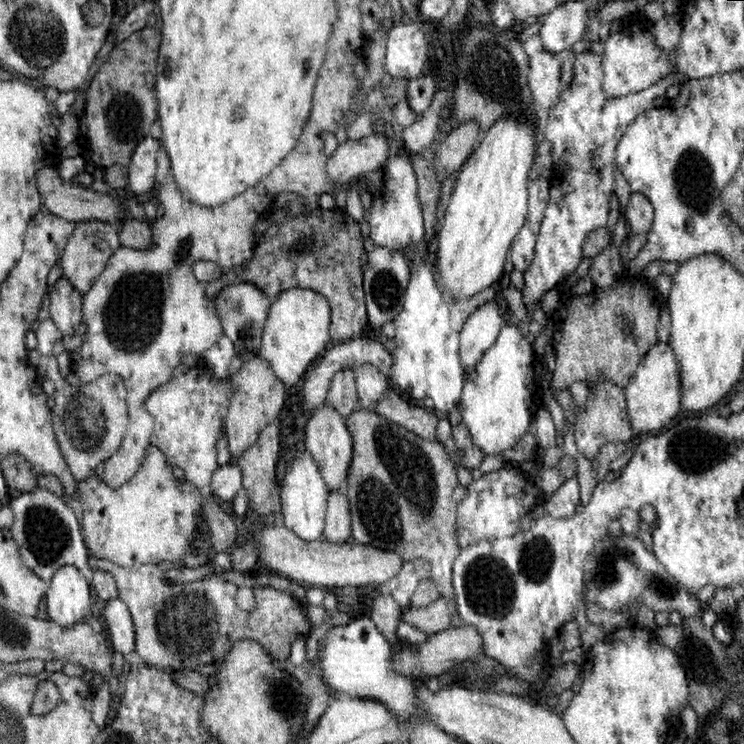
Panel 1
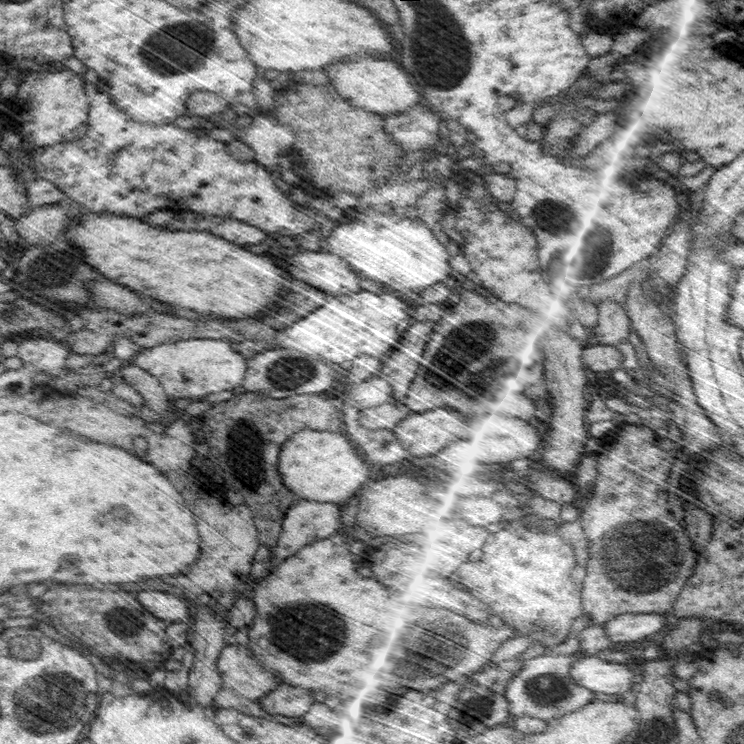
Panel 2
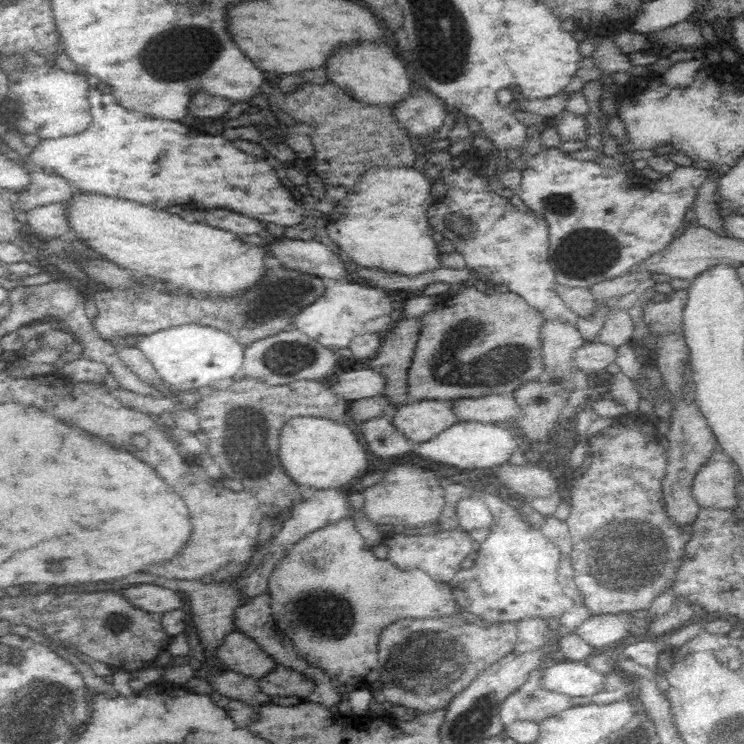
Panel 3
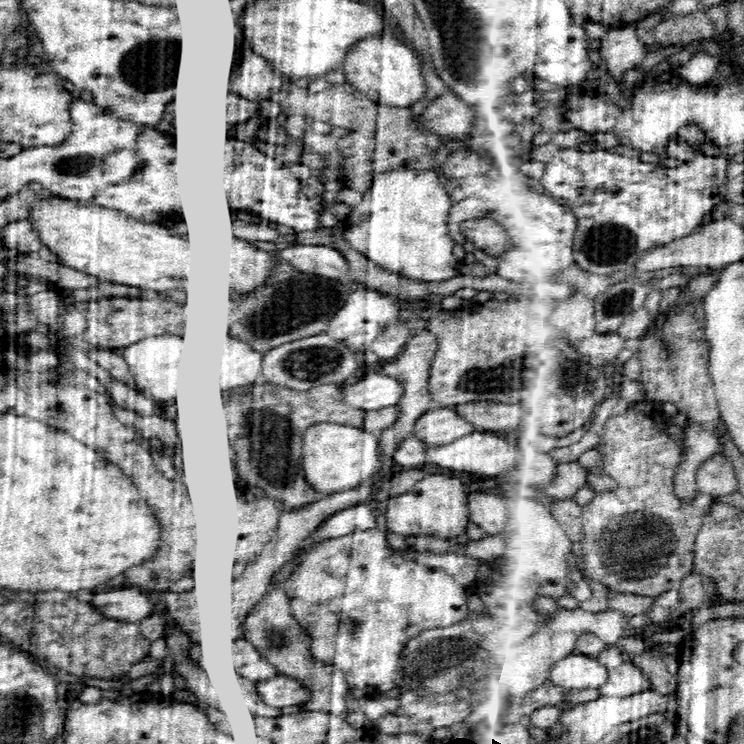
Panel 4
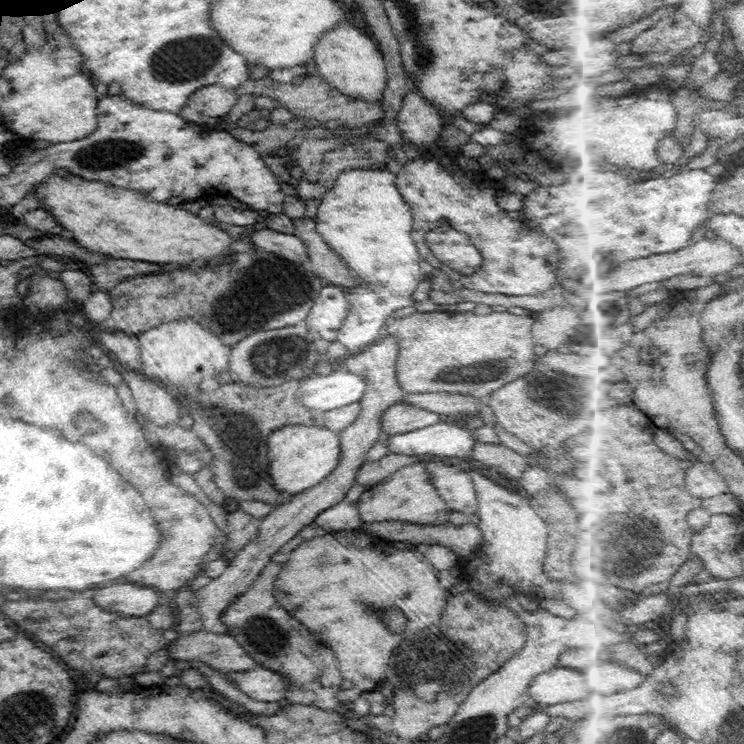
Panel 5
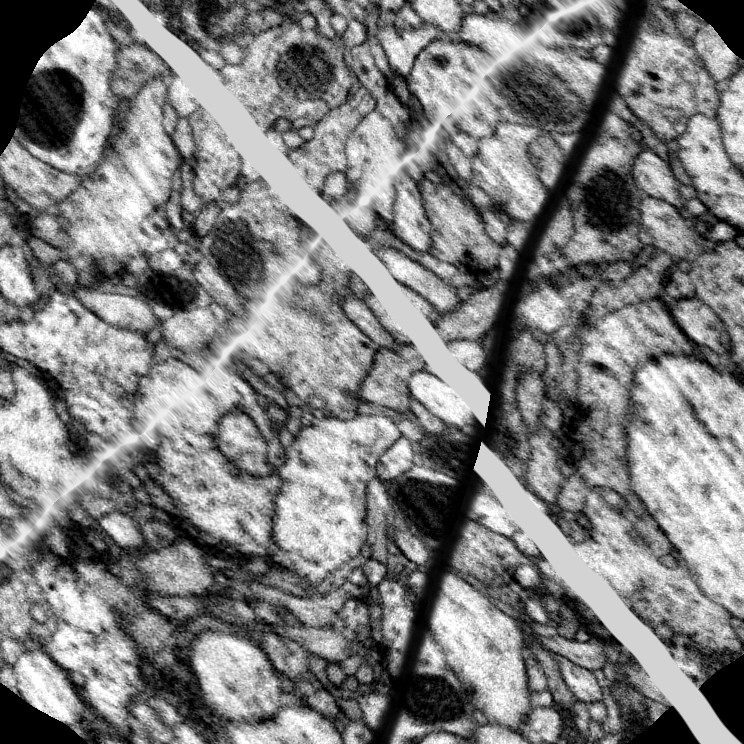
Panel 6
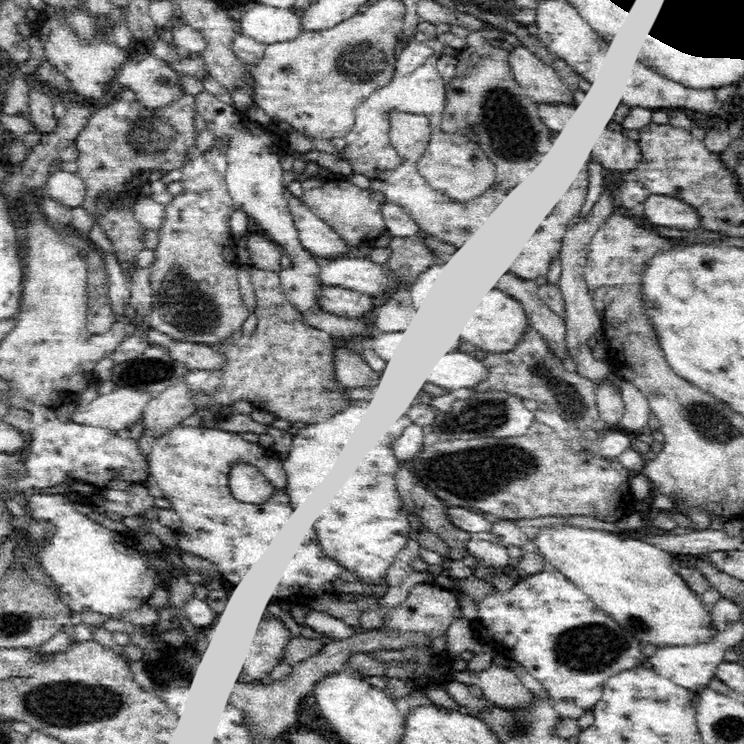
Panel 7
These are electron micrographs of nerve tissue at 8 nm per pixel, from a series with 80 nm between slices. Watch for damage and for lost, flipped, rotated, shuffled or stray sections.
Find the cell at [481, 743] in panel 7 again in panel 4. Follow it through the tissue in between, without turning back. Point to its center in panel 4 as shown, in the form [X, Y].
[302, 35]

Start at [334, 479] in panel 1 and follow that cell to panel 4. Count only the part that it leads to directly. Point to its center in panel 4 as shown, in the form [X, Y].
[441, 425]

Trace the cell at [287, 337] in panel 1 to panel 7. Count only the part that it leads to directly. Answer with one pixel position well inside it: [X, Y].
[495, 321]

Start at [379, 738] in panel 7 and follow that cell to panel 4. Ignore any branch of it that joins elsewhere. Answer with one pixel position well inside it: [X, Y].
[387, 71]

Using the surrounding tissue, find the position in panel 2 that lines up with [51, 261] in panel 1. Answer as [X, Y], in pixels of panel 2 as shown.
[255, 713]

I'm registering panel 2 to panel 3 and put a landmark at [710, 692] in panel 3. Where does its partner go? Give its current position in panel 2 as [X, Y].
[728, 698]

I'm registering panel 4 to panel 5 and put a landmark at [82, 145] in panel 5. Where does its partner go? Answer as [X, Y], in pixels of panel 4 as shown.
[59, 153]

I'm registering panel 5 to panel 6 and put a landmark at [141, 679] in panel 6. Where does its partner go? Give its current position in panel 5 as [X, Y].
[382, 0]

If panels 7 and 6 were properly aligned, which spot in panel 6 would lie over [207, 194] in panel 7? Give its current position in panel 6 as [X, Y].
[327, 148]

